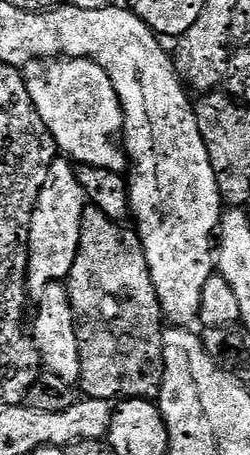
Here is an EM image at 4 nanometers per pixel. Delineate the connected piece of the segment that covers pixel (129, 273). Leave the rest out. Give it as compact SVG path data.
M86 206L78 254L67 277L79 342L78 385L93 400L153 400L163 382L161 303L151 282L141 238L132 227L124 227L96 206Z

